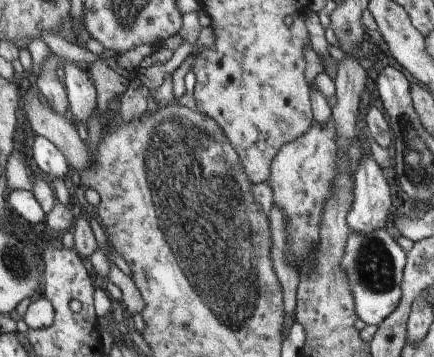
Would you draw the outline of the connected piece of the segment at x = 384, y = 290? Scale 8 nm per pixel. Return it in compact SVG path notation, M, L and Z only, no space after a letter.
M375 230L369 234L349 232L341 268L347 274L355 312L368 326L380 325L399 306L405 265L406 252L387 230Z

